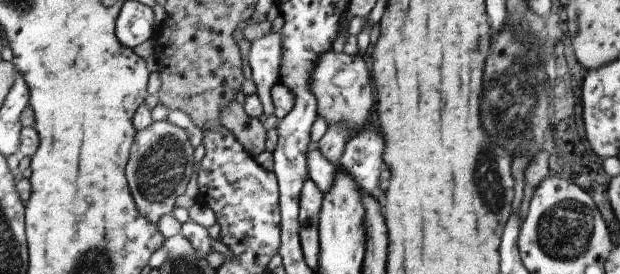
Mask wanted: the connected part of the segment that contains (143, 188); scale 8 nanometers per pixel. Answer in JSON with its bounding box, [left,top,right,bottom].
[127,119,199,224]

